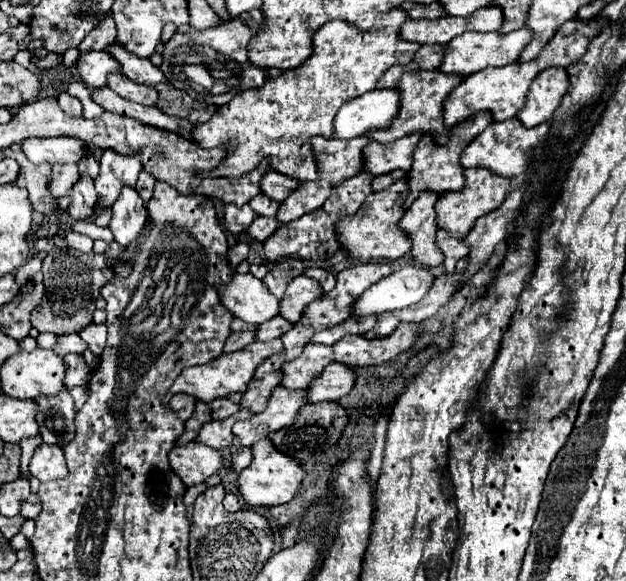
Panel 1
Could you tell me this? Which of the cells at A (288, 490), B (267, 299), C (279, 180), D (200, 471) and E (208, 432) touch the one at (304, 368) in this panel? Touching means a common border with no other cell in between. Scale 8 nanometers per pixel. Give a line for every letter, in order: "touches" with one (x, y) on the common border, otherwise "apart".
A: apart
B: apart
C: apart
D: apart
E: apart

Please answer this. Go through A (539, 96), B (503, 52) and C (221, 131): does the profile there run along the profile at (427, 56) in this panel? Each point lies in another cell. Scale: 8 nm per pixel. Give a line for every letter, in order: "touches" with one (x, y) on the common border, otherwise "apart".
A: apart
B: touches (442, 57)
C: touches (415, 56)

